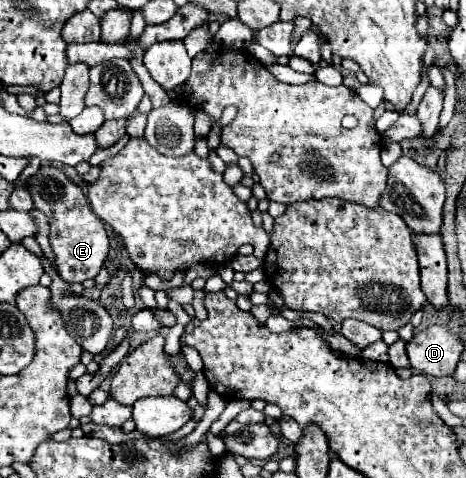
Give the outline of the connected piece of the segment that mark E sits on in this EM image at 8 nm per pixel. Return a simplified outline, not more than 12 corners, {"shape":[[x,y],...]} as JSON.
{"shape":[[57,167],[29,181],[63,281],[93,279],[109,237]]}

